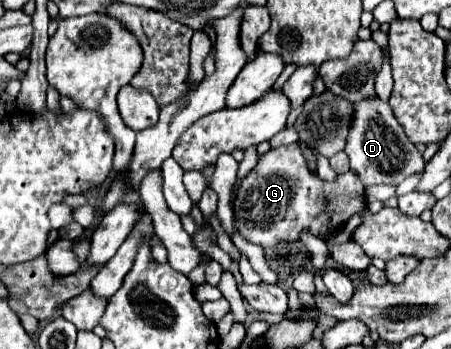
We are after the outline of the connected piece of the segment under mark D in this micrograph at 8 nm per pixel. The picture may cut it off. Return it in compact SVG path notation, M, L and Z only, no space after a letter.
M373 95L373 99L361 99L361 103L351 103L351 107L355 107L355 111L351 111L351 131L347 135L345 153L349 155L351 169L361 175L361 181L367 187L379 183L399 185L405 177L423 171L425 161L421 153L405 137L403 127L385 101Z

